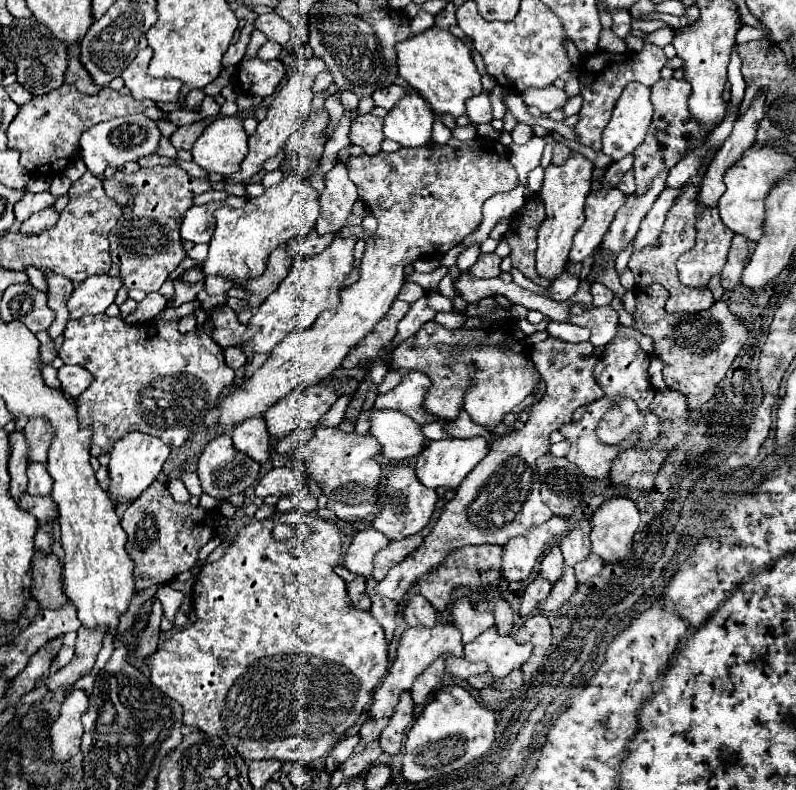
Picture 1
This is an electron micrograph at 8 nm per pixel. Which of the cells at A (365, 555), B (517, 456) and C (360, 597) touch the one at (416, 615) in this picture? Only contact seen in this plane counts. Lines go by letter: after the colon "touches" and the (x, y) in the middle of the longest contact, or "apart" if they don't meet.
A: apart
B: touches (406, 599)
C: apart

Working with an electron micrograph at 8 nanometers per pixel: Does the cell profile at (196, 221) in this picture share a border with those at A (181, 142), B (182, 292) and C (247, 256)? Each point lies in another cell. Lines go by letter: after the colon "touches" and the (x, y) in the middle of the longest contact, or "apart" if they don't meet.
A: apart
B: apart
C: touches (215, 217)

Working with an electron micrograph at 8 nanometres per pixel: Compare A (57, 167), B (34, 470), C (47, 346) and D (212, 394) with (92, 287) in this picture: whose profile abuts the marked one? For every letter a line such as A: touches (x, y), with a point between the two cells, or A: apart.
A: apart
B: apart
C: apart
D: touches (86, 315)

